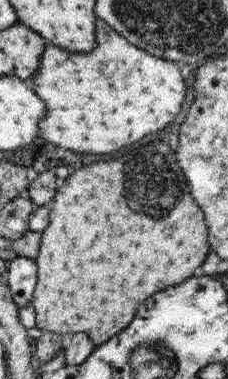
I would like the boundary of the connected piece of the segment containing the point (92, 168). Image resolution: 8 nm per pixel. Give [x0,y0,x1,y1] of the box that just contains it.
[30,141,210,347]

